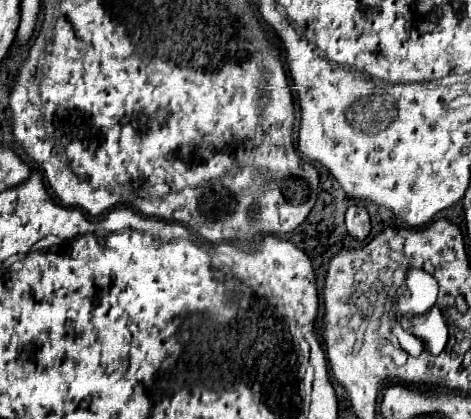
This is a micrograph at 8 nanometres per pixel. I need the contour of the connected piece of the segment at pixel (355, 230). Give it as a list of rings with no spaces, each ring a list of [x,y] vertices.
[[[350,206],[346,212],[346,230],[348,234],[362,242],[370,234],[370,216],[364,206]]]

